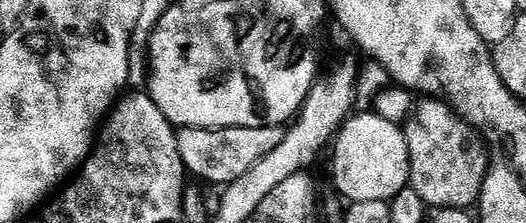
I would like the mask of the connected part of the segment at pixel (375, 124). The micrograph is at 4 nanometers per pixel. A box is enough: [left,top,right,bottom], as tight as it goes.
[332,113,409,203]

